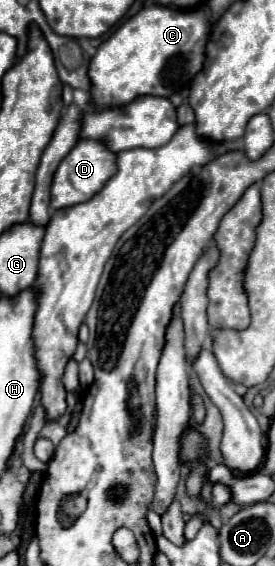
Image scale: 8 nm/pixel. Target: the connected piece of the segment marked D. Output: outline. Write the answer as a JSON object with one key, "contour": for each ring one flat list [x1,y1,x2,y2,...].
{"contour":[[79,141,61,161,51,183,51,207,63,209,91,199,115,173,115,153,107,151,101,141]]}

